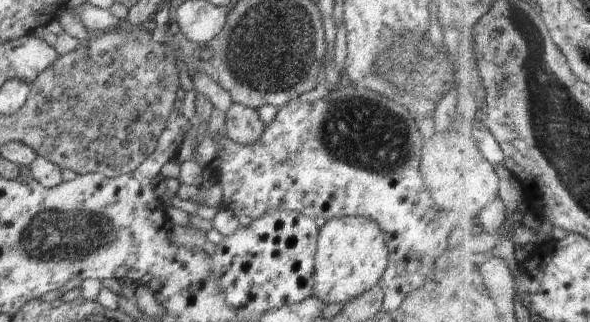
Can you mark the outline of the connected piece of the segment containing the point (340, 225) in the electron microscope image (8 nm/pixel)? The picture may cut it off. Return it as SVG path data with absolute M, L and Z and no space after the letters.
M367 217L330 219L319 228L314 257L315 285L312 295L321 303L348 303L378 285L389 263L389 252L382 229Z

